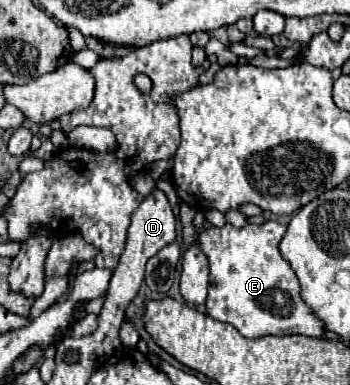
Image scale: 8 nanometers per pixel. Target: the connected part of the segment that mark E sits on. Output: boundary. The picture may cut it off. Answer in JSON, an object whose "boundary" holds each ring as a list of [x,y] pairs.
{"boundary":[[[267,220],[265,224],[249,224],[241,230],[225,224],[223,228],[205,228],[199,236],[201,250],[209,258],[209,294],[207,314],[219,322],[235,326],[245,338],[303,334],[323,338],[325,326],[313,310],[301,300],[299,280],[279,252],[285,226]]]}

